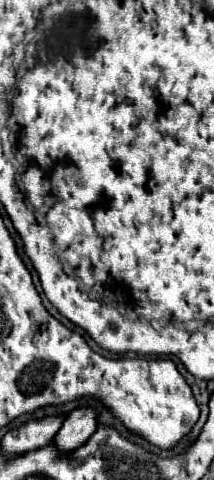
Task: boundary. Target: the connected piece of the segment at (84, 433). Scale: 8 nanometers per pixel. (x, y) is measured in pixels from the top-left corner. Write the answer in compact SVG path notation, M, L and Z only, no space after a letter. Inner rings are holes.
M93 407L73 409L53 441L61 451L73 451L73 447L81 447L97 429L97 417L99 413Z

